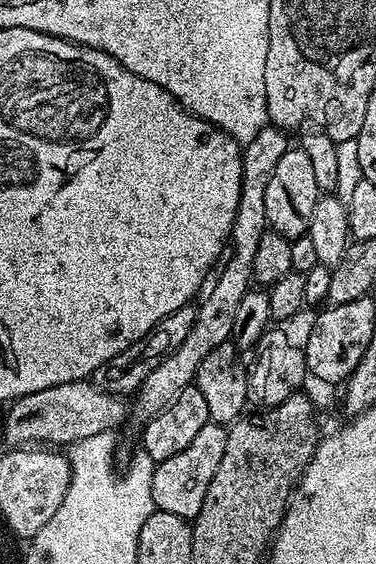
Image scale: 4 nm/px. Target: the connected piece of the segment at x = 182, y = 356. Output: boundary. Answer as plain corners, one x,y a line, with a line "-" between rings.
269,126
263,128
249,144
242,148
242,190
238,198
238,210
234,214
234,226
230,233
230,251
219,269
220,277
212,289
209,287
203,293
202,299
196,304
194,326
190,326
190,334
174,354
165,356
164,360
141,382
134,393
136,399
136,416
140,422
152,420
159,412
166,410
182,390
186,390
196,379
198,366
202,366
202,358
214,350
214,346
229,343
234,330
234,317
238,311
238,302
250,290
253,283
252,266
254,253
258,250
258,238
269,231
266,218
266,186
270,183
270,174
278,167
282,154
286,154
290,147
289,133
283,128

